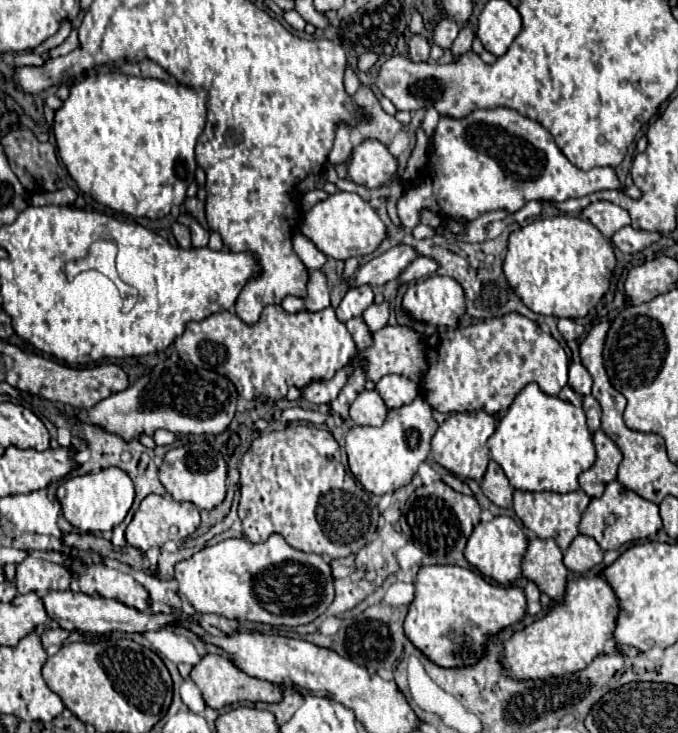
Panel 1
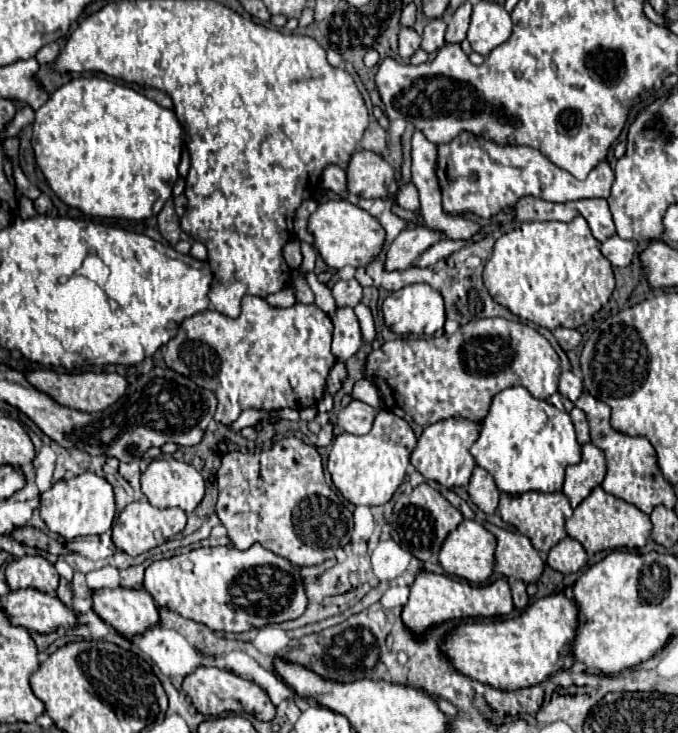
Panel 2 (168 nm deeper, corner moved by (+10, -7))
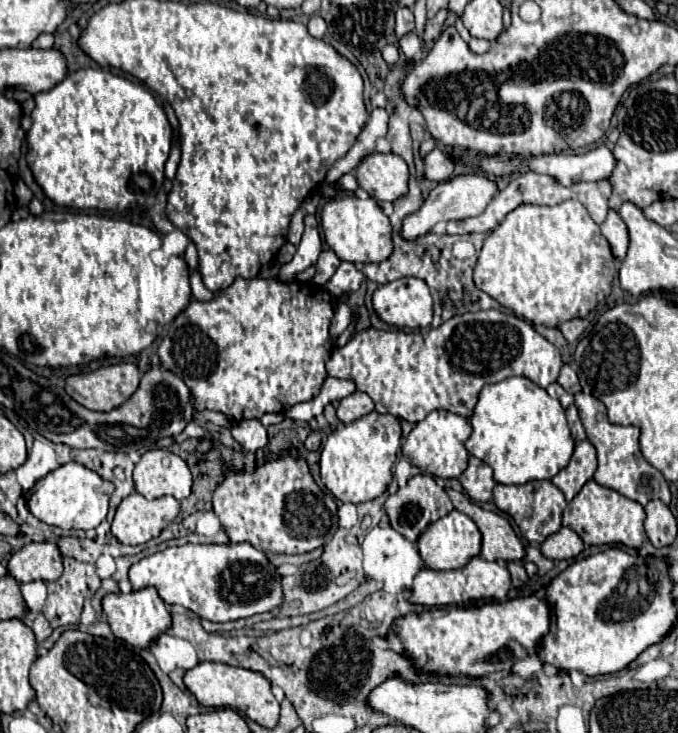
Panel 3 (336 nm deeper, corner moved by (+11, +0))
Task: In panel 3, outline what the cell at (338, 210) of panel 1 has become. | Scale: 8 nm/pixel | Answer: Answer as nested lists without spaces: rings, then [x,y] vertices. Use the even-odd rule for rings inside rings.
[[[341,195],[331,199],[321,209],[321,227],[325,243],[335,251],[341,261],[349,263],[379,263],[391,255],[391,225],[375,199],[359,199]]]

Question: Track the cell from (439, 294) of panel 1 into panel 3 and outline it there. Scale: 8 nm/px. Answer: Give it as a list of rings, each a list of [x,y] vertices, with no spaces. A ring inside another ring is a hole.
[[[405,277],[381,285],[373,295],[377,315],[395,327],[421,329],[433,319],[433,297],[423,279]]]

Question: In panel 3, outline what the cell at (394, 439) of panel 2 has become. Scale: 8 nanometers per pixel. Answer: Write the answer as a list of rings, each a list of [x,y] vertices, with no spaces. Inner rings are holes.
[[[369,413],[335,429],[321,449],[321,479],[343,503],[365,503],[383,495],[393,479],[391,467],[401,449],[401,423],[389,413]]]

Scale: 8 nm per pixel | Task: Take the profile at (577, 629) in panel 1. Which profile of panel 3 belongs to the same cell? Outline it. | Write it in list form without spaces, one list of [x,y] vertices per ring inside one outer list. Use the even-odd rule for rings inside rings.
[[[517,597],[503,603],[485,603],[481,607],[441,607],[423,613],[411,613],[397,619],[395,635],[403,641],[417,667],[439,675],[479,677],[485,673],[511,671],[513,663],[533,655],[541,637],[549,633],[551,607],[547,599]]]

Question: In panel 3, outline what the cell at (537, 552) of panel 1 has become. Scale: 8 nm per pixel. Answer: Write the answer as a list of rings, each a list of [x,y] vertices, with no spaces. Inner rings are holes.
[[[447,489],[447,495],[451,497],[453,505],[457,511],[469,515],[475,525],[479,527],[483,535],[483,545],[481,545],[481,557],[485,561],[523,561],[527,551],[509,525],[509,521],[493,511],[485,511],[479,505],[475,505],[467,495]]]

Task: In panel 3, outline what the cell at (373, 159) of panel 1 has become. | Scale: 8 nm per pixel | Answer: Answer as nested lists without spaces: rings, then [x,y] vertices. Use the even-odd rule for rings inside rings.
[[[371,153],[355,167],[355,179],[377,201],[395,201],[407,191],[409,171],[395,153]]]

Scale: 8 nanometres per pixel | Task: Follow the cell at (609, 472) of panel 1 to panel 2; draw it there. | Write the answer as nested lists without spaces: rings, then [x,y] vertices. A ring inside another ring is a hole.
[[[590,442],[584,444],[580,464],[566,468],[566,480],[562,486],[562,492],[568,496],[572,508],[576,508],[592,492],[592,488],[602,484],[604,474],[606,474],[604,452]]]

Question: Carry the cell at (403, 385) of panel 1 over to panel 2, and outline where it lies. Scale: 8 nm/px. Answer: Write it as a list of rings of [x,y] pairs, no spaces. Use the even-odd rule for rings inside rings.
[[[362,378],[362,380],[358,380],[358,382],[354,384],[354,388],[352,388],[352,392],[350,392],[350,398],[352,398],[352,400],[366,402],[366,404],[382,410],[380,392],[378,392],[378,388],[376,388],[370,380],[366,380],[366,378]]]

